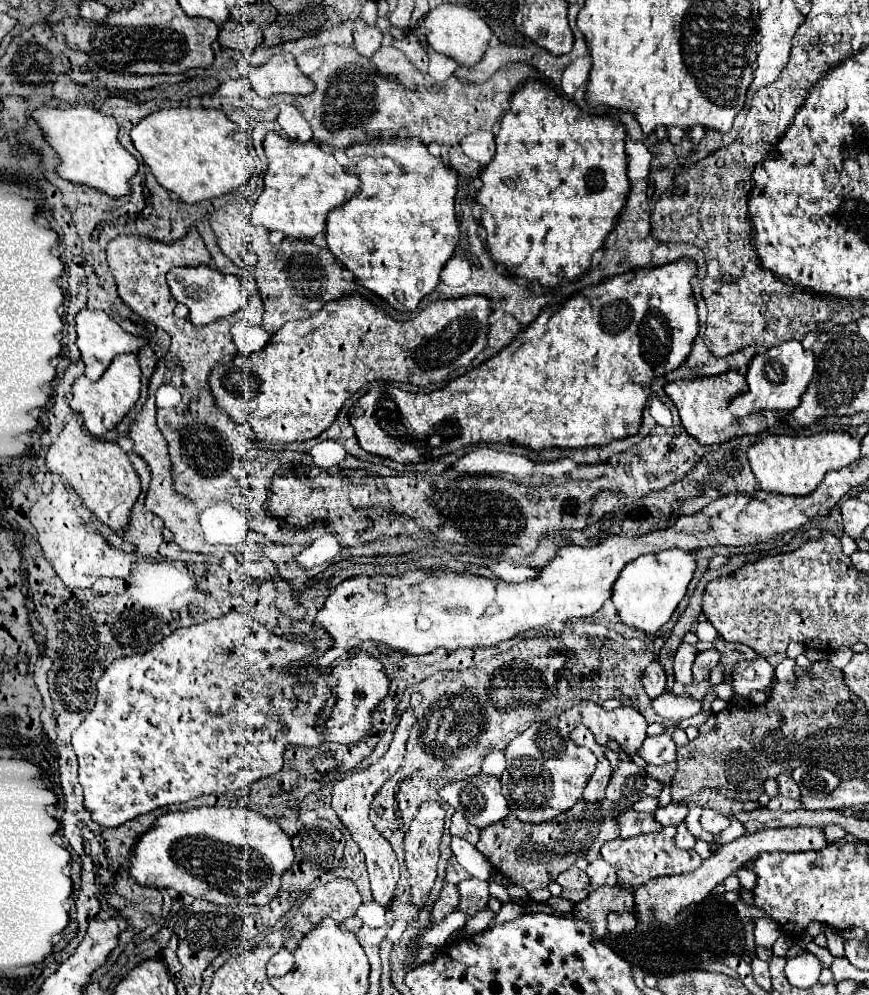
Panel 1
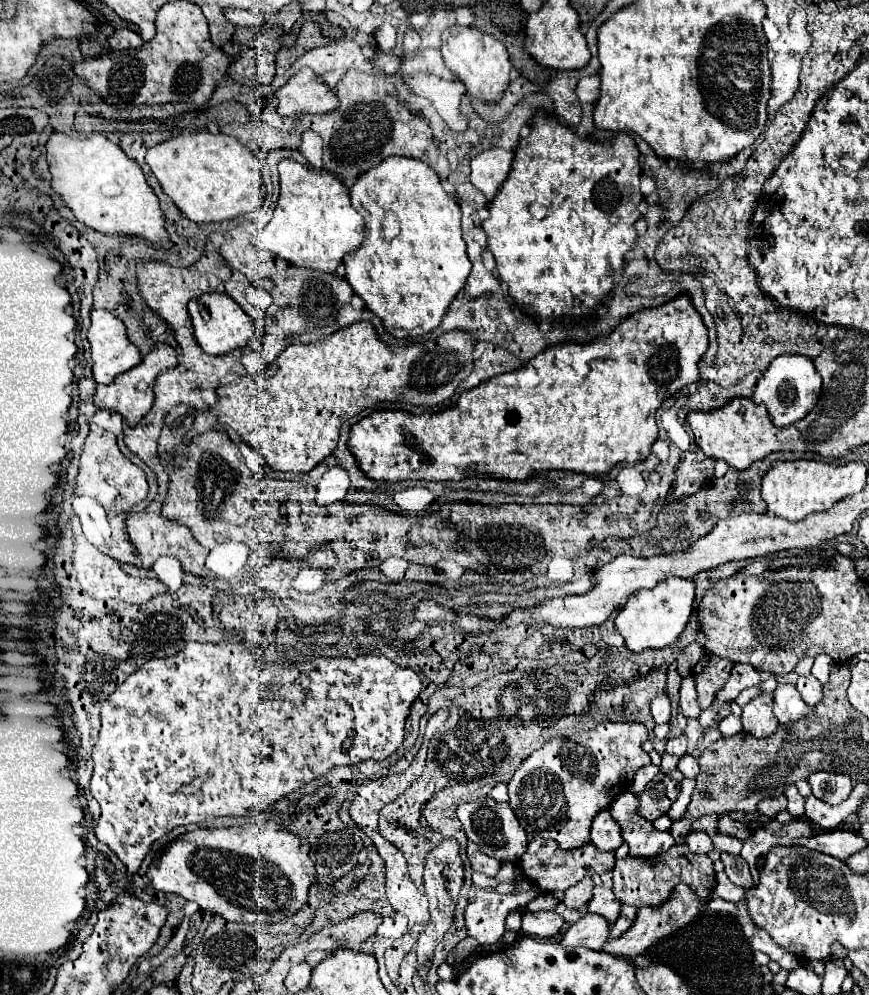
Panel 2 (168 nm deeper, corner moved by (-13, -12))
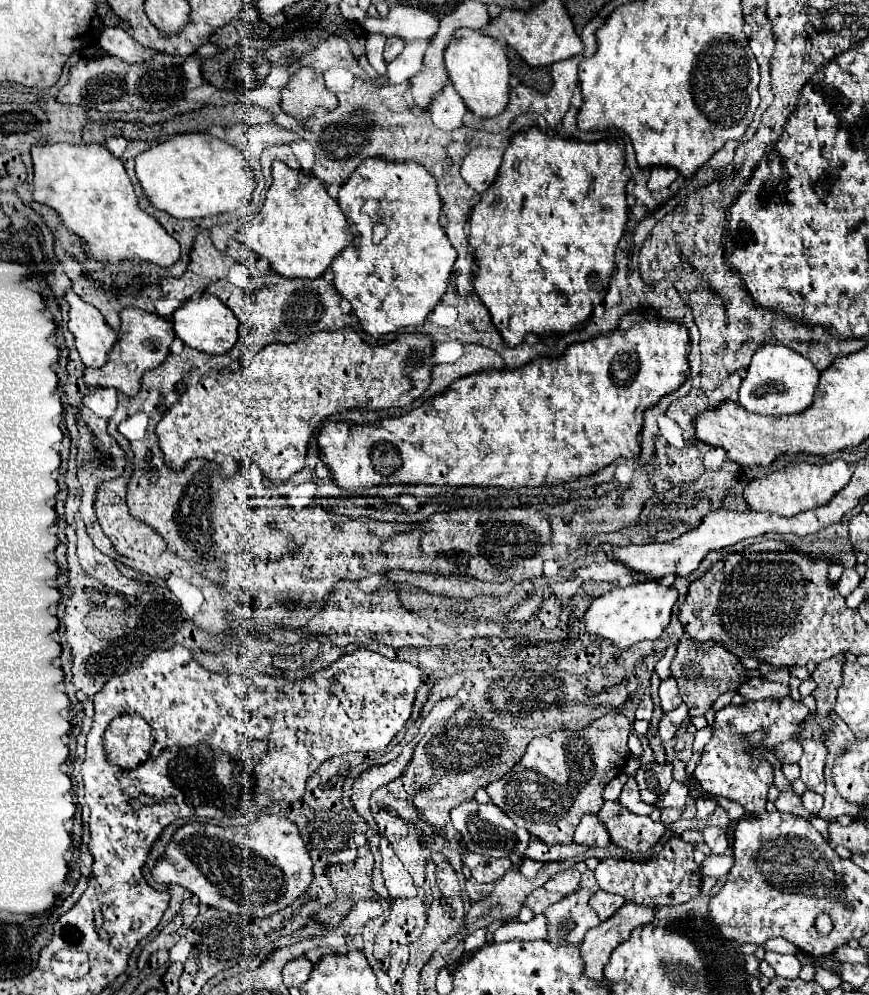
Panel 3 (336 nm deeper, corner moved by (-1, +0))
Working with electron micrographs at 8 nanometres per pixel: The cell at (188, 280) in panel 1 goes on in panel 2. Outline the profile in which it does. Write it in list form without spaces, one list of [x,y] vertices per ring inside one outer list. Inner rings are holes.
[[[206,293],[200,299],[192,299],[188,303],[188,311],[192,317],[192,329],[194,329],[194,339],[202,347],[204,353],[210,355],[226,355],[234,349],[246,347],[252,337],[254,337],[254,323],[250,315],[236,305],[226,293]]]

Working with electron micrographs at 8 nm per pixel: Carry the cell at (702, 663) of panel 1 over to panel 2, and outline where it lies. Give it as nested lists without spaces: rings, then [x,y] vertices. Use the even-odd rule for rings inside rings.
[[[710,653],[700,657],[700,661],[692,669],[692,679],[696,683],[700,709],[710,709],[714,705],[716,695],[728,681],[732,667],[734,663],[730,659],[722,659]]]

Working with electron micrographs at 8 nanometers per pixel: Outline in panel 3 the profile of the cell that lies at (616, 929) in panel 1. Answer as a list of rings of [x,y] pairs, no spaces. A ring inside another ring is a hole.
[[[596,891],[594,897],[590,899],[590,905],[598,913],[600,921],[606,921],[624,905],[624,899],[620,895],[612,895],[612,893],[606,893],[606,891]]]

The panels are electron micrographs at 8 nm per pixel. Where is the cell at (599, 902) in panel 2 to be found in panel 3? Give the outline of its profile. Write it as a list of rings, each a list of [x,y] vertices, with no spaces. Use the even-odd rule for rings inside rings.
[[[580,887],[572,895],[566,895],[562,901],[546,909],[548,917],[548,937],[552,945],[564,945],[564,943],[580,943],[584,935],[600,925],[600,919],[596,917],[596,911],[590,907],[592,889]]]

